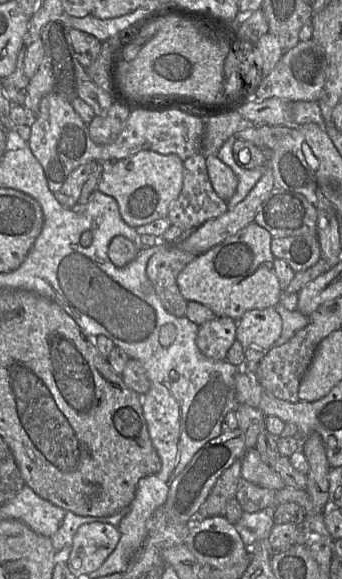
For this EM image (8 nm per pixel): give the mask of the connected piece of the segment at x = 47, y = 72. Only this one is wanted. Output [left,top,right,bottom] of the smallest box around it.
[23,19,90,115]

